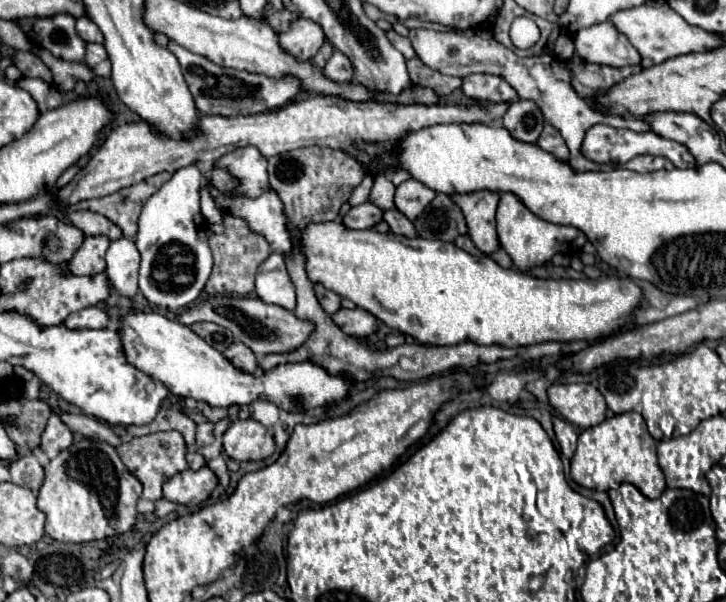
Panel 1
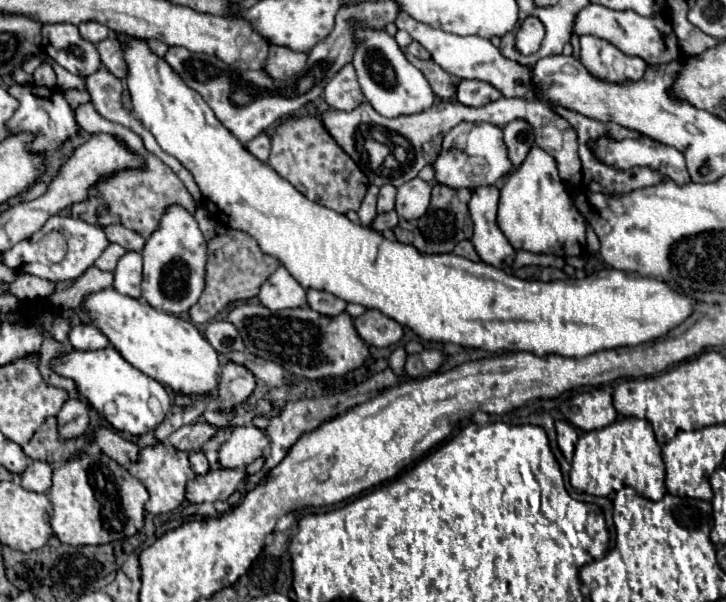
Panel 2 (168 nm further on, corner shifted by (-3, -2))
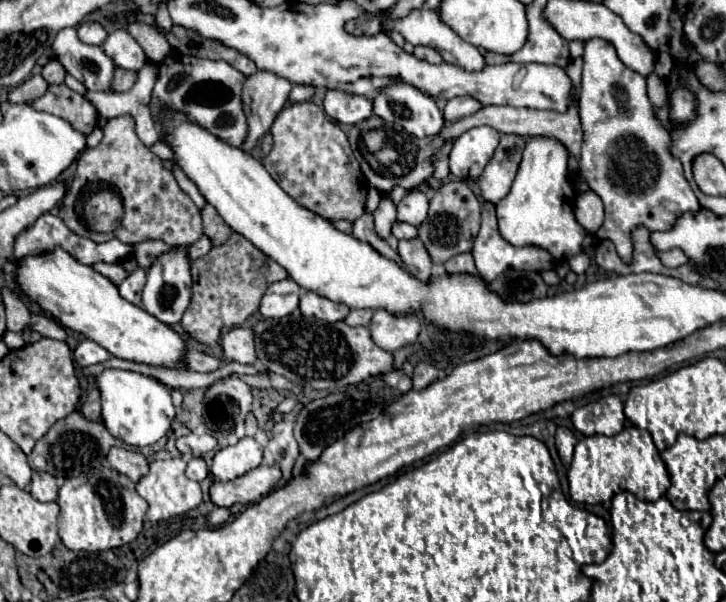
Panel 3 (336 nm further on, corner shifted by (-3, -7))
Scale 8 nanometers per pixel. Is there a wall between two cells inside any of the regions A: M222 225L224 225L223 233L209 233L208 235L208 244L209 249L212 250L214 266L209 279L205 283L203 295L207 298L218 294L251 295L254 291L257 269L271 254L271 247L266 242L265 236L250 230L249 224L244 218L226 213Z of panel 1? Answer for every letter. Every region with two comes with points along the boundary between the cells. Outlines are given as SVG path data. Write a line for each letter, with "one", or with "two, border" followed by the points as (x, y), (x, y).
A: one

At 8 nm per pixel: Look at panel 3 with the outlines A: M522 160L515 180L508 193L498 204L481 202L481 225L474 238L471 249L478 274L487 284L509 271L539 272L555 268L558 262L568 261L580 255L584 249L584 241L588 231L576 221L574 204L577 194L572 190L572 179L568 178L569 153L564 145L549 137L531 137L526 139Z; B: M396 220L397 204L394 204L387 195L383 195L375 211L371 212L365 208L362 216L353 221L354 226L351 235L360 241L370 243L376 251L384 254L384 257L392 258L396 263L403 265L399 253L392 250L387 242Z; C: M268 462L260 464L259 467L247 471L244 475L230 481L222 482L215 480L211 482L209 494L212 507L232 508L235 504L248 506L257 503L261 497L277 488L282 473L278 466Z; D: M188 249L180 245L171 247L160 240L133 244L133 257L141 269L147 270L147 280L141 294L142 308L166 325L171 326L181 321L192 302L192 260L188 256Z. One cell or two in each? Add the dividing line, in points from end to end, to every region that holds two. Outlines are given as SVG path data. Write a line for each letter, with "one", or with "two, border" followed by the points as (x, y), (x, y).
A: two, border (495, 204), (496, 223), (504, 238), (515, 246), (532, 244), (543, 248), (557, 262)
B: two, border (373, 212), (374, 229), (381, 237), (386, 239)
C: one
D: two, border (171, 247), (162, 252), (147, 269)

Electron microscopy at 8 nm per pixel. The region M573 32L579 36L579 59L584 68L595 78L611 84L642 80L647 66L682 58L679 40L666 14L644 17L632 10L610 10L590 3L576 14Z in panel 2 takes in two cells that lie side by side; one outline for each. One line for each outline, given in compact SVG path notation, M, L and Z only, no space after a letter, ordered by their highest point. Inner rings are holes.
M590 3L576 14L573 32L578 36L591 35L608 40L623 54L642 58L648 65L671 63L682 58L679 40L666 14L644 17L632 10L610 10L601 4Z
M579 36L580 62L588 72L611 84L642 80L648 64L636 56L628 56L598 36Z

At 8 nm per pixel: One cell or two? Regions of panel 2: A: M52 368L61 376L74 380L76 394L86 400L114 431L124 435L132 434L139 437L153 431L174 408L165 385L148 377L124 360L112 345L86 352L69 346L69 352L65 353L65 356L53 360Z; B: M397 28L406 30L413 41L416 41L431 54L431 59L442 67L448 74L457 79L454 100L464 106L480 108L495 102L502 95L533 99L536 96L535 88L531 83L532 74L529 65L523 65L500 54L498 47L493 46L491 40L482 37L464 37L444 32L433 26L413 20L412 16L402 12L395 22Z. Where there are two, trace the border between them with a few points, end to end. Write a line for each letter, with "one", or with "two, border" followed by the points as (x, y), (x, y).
A: one
B: two, border (458, 80), (460, 78), (474, 78), (488, 81), (502, 94)

